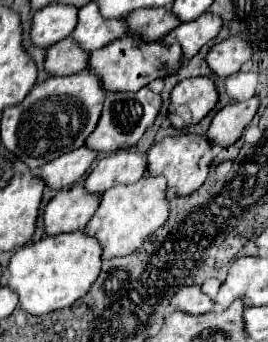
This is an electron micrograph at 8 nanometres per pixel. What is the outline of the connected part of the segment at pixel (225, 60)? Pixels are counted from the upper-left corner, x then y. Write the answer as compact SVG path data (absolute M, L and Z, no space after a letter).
M230 37L218 45L214 45L208 55L206 55L206 63L210 67L210 71L218 77L228 77L240 71L242 63L250 61L250 45L244 39L238 37Z

